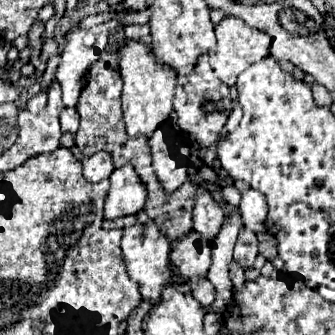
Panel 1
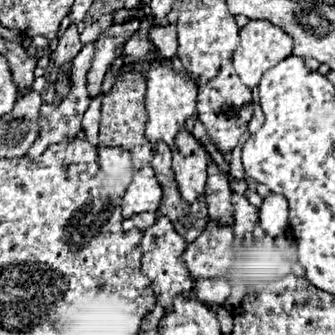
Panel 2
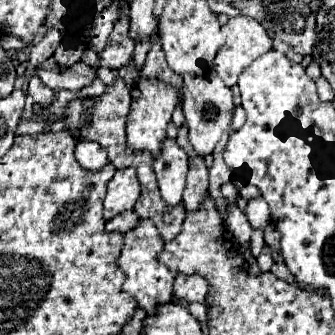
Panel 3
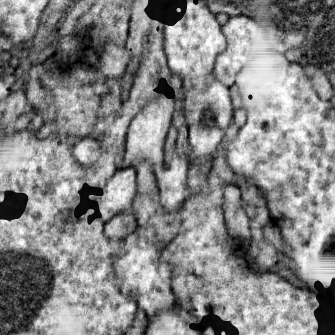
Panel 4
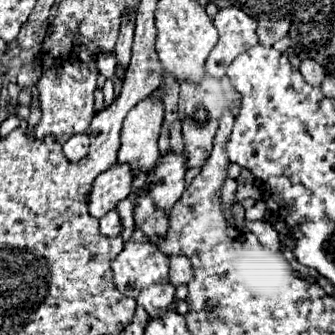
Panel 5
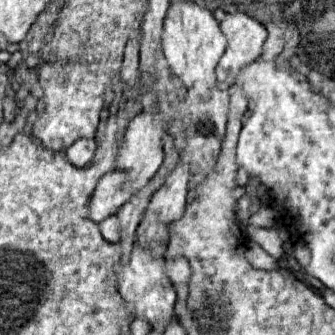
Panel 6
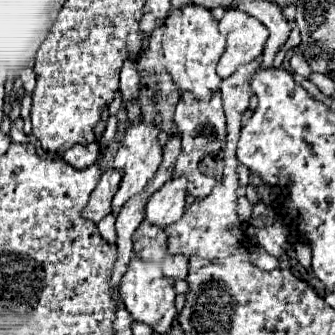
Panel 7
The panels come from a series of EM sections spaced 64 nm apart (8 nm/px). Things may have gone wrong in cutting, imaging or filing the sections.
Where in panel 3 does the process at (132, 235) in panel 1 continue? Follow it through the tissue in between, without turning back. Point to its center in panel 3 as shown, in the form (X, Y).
(151, 282)

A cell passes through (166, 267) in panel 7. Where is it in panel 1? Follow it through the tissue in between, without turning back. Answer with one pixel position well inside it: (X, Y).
(203, 289)

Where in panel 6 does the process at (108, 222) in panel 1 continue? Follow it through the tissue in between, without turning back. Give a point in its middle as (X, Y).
(110, 230)

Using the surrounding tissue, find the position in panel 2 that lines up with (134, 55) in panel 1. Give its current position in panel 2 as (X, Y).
(158, 53)

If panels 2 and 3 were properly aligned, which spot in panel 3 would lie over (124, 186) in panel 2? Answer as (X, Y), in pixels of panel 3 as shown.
(106, 183)

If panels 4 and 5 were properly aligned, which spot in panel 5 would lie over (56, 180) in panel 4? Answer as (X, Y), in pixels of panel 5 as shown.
(51, 177)

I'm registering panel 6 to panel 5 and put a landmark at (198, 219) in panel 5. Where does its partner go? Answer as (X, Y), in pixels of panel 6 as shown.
(201, 226)

